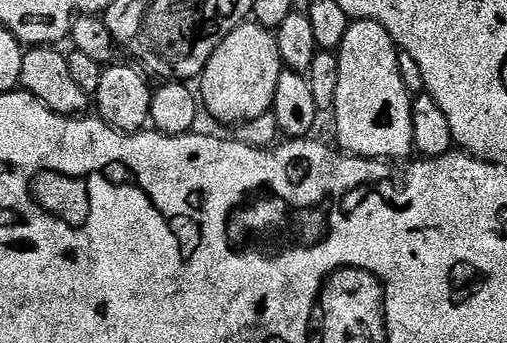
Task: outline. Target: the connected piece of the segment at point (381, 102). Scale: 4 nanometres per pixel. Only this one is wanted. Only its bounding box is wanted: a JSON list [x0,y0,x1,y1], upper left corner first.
[332,20,414,162]

